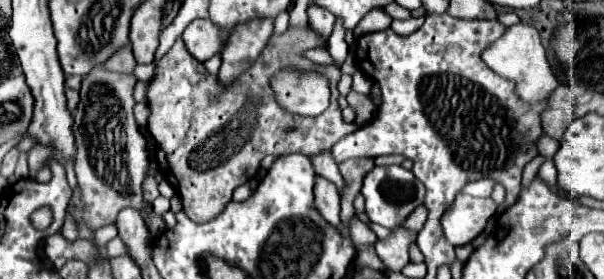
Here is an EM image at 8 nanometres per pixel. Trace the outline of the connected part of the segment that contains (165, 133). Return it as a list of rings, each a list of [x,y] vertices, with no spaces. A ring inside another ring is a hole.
[[[307,28],[303,30],[287,30],[281,36],[273,36],[265,48],[265,52],[261,52],[261,56],[253,62],[253,68],[249,68],[233,86],[231,90],[223,90],[215,78],[211,78],[203,64],[199,60],[193,60],[193,56],[189,56],[185,44],[181,44],[181,38],[175,40],[175,44],[171,46],[171,50],[157,62],[157,70],[155,76],[151,80],[149,86],[149,108],[151,108],[151,116],[149,116],[149,132],[157,142],[157,150],[159,150],[159,170],[163,174],[163,178],[175,186],[181,204],[183,204],[183,212],[191,218],[191,220],[211,220],[213,216],[217,216],[217,212],[221,212],[221,208],[225,208],[225,204],[231,200],[231,194],[237,186],[249,182],[261,168],[261,162],[265,156],[283,156],[283,154],[305,154],[305,156],[317,156],[325,150],[329,150],[333,144],[337,144],[337,140],[345,138],[347,134],[357,130],[357,124],[347,124],[343,120],[341,108],[339,108],[339,92],[337,92],[337,80],[341,76],[341,70],[335,66],[311,66],[301,54],[309,48],[315,48],[317,44],[317,36],[313,36],[313,32],[309,32]],[[277,70],[307,70],[307,72],[319,72],[321,76],[325,76],[329,80],[329,88],[331,88],[331,104],[329,108],[315,116],[299,116],[299,114],[291,114],[289,110],[285,110],[283,106],[277,104],[275,92],[271,88],[271,80],[277,74]]]

